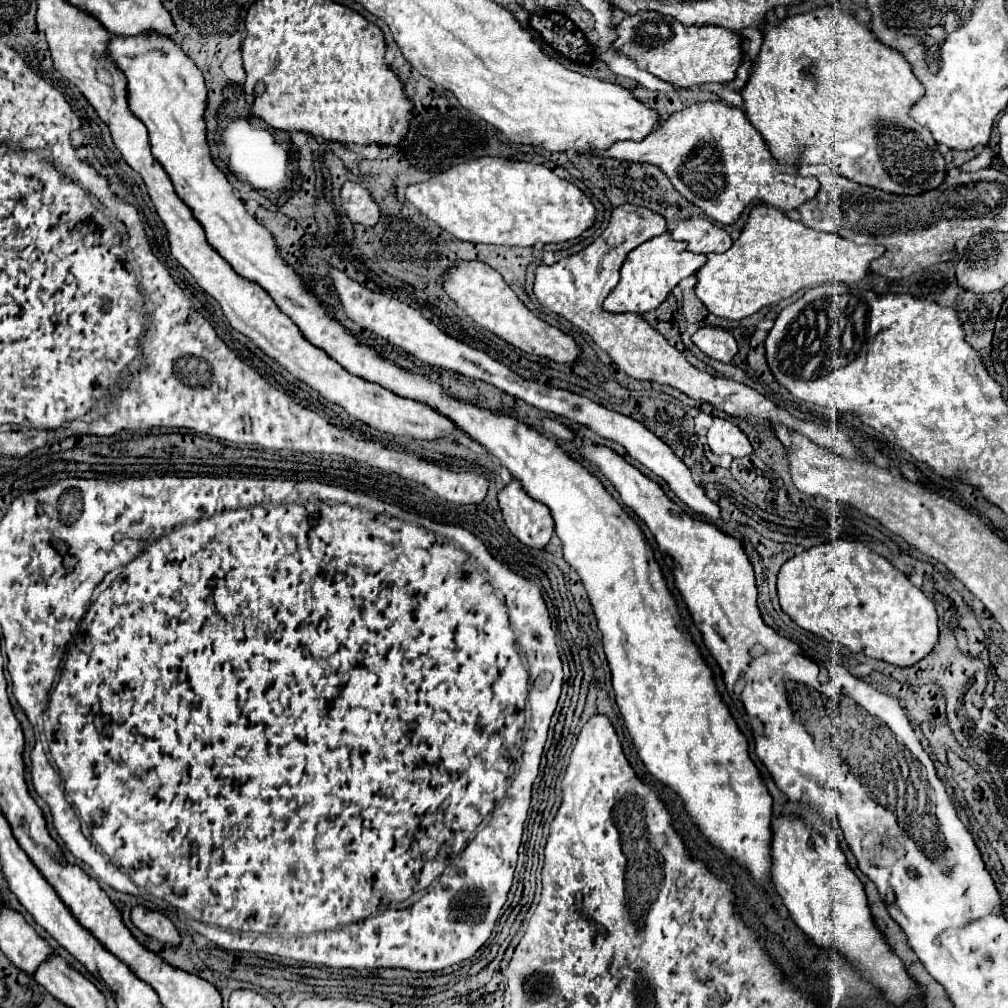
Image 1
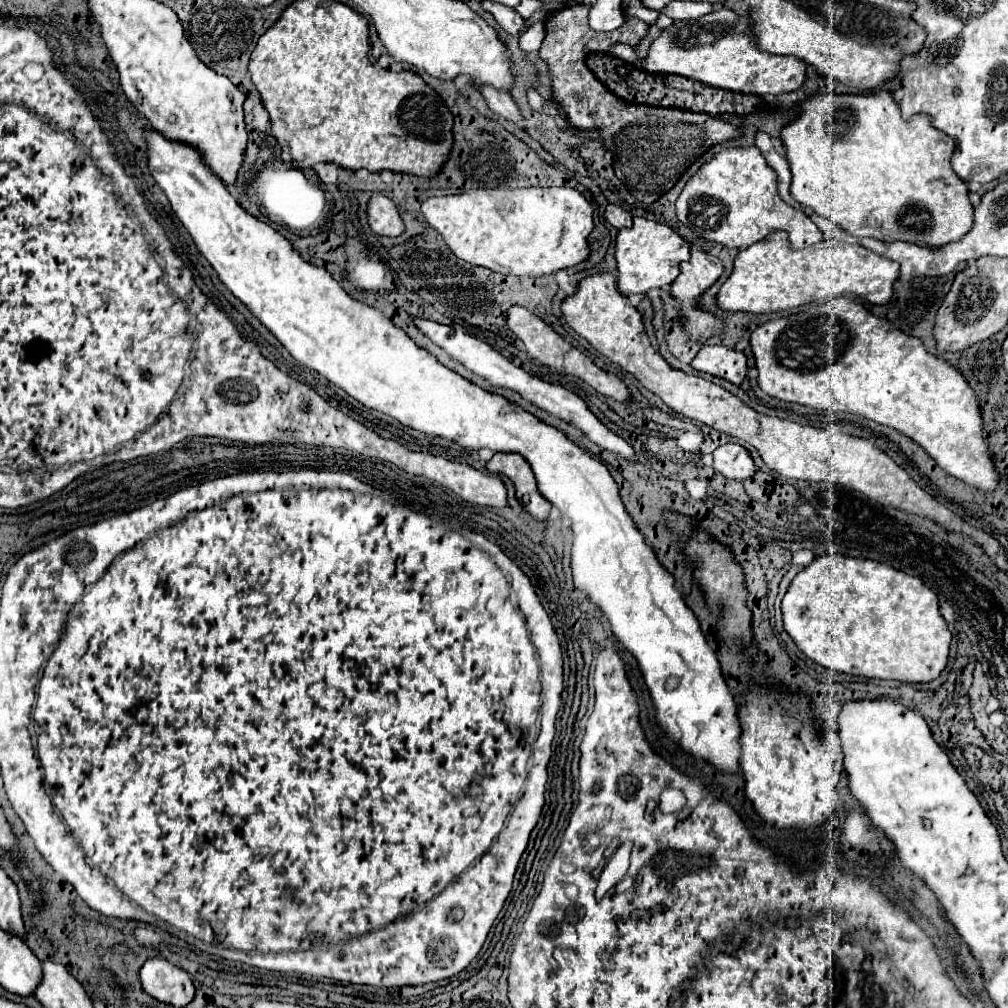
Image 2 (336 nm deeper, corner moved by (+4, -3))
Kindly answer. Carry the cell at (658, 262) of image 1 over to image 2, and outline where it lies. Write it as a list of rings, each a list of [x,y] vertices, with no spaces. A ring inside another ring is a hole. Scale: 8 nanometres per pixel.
[[[634,217],[634,225],[630,229],[620,229],[616,237],[618,289],[620,293],[630,295],[666,287],[678,277],[680,263],[688,259],[690,259],[690,245],[672,227],[644,217]]]

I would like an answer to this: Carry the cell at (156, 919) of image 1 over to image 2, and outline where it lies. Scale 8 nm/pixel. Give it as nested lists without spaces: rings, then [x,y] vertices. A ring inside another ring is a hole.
[[[154,957],[140,969],[142,989],[158,1003],[174,1007],[186,1007],[196,993],[196,987],[188,973],[176,965],[170,965],[164,957]]]

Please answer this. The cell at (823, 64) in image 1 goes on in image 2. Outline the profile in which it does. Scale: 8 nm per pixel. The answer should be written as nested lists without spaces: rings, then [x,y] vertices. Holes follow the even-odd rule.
[[[888,91],[840,97],[816,95],[804,101],[800,117],[782,129],[782,141],[792,171],[792,197],[854,237],[942,247],[962,239],[974,225],[974,207],[968,199],[968,185],[950,167],[956,149],[954,139],[936,127],[930,127],[930,121],[924,115],[914,115],[914,119],[904,121]]]

